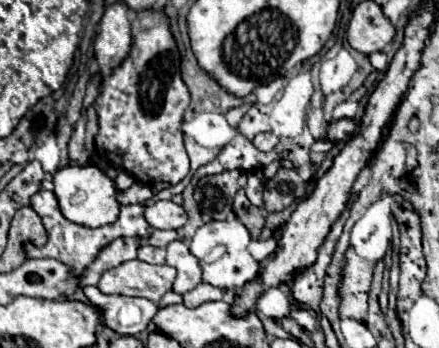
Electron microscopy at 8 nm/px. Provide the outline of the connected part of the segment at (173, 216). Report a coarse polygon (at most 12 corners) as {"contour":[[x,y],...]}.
{"contour":[[159,200],[145,208],[145,220],[159,230],[187,224],[185,208],[173,200]]}

